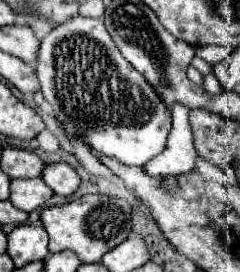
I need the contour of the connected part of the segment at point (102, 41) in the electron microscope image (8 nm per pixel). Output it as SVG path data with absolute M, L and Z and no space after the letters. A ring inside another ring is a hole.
M69 18L53 28L41 42L37 74L41 80L41 92L53 106L55 118L59 118L65 132L75 134L91 150L117 158L127 166L143 166L163 150L171 116L145 78L117 52L103 20Z

